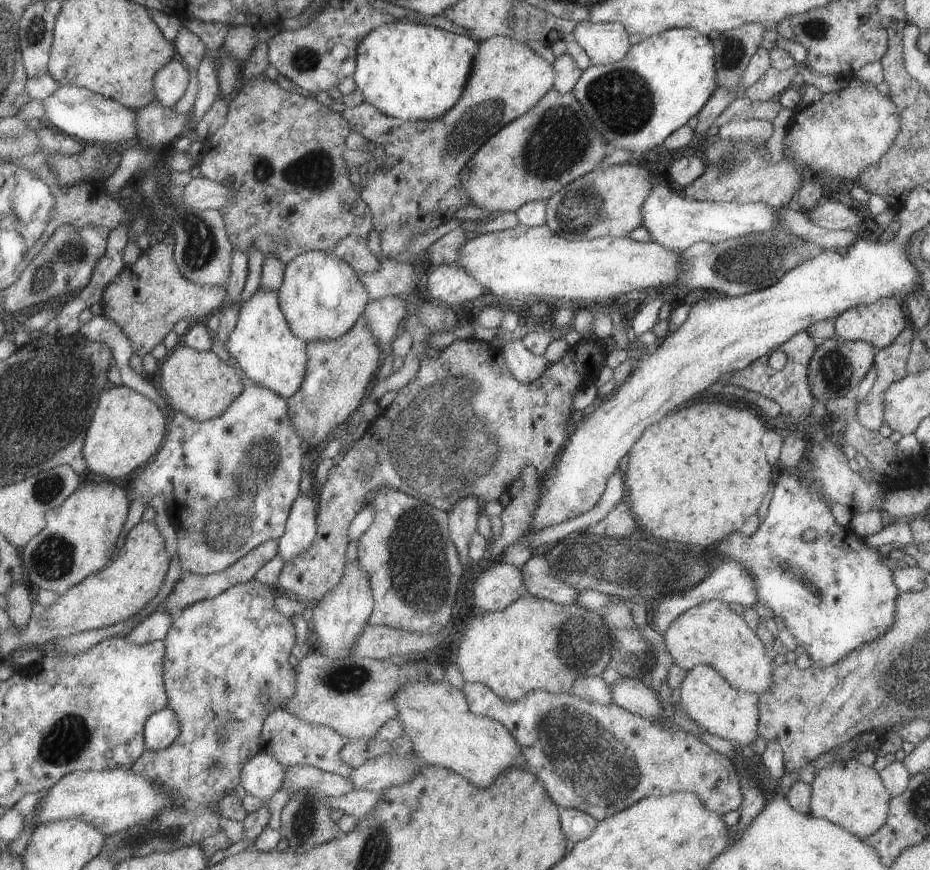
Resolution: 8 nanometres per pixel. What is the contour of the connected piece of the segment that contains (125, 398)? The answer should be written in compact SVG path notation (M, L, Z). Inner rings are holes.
M108 385L98 394L97 406L82 444L87 471L105 476L109 481L123 479L137 466L149 462L149 458L160 449L166 423L163 413L146 396L127 386Z

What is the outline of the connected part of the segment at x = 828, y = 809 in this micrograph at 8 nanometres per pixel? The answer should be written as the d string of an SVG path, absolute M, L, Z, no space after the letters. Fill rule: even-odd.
M847 757L842 761L830 762L830 765L815 772L810 784L808 812L814 817L825 818L839 825L858 839L864 839L885 822L890 797L874 768Z

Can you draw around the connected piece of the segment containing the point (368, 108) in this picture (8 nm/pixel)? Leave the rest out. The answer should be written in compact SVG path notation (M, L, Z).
M495 35L478 43L471 72L465 86L461 89L458 101L441 116L431 120L401 120L381 114L374 106L363 101L357 106L342 111L343 118L350 126L350 132L357 132L383 146L384 154L374 159L377 173L365 177L361 175L360 197L372 212L372 225L379 236L383 259L393 259L399 254L405 256L412 237L432 231L441 223L447 222L461 207L473 205L460 181L460 172L475 151L500 128L518 116L525 114L535 103L552 88L554 68L527 45L516 40Z

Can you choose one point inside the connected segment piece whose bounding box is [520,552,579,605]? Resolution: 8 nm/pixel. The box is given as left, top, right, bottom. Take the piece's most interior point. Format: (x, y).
(537, 579)

